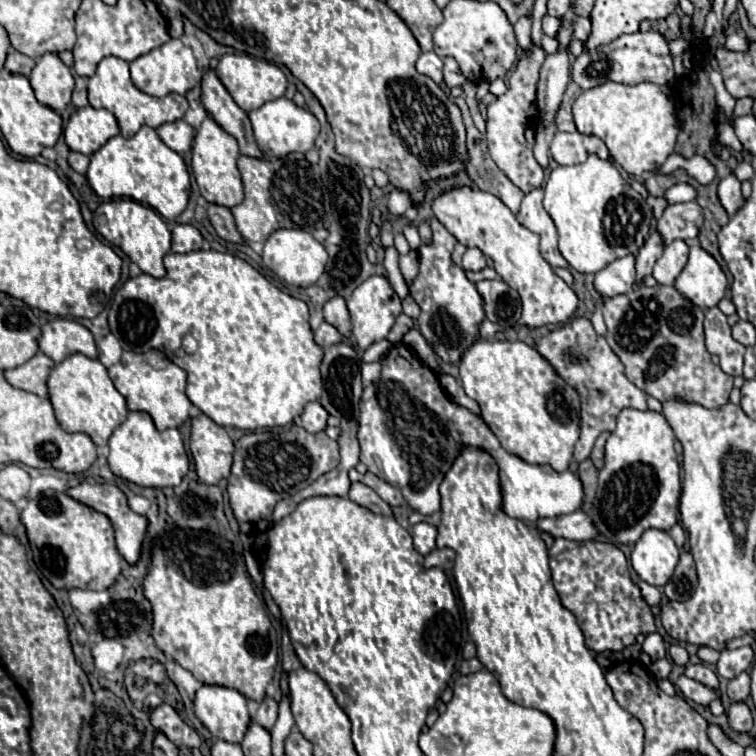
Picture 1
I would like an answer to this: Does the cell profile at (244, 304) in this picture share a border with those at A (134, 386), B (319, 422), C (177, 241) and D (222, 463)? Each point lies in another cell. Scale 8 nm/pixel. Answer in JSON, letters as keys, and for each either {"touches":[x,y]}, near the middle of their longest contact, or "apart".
{"A":{"touches":[170,361]},"B":{"touches":[305,405]},"C":{"touches":[187,251]},"D":{"touches":[212,419]}}

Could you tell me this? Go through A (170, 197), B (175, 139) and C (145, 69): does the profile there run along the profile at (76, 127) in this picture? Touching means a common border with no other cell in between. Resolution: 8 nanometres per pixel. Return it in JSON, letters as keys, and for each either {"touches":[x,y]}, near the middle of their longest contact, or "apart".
{"A":{"touches":[103,145]},"B":"apart","C":"apart"}

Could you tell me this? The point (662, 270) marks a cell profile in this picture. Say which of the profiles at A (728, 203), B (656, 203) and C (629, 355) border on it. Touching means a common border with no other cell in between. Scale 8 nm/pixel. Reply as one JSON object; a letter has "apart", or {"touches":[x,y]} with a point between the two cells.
{"A":"apart","B":"apart","C":{"touches":[666,284]}}

